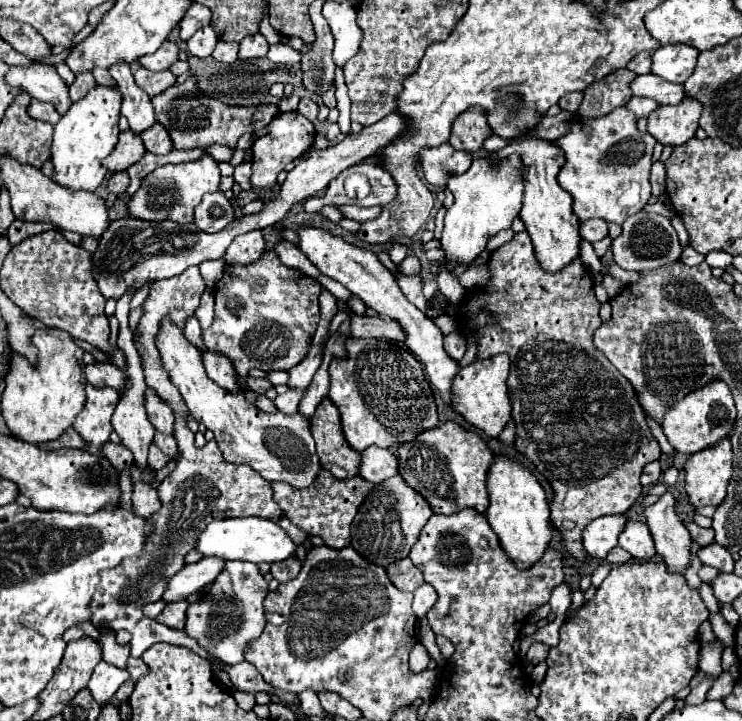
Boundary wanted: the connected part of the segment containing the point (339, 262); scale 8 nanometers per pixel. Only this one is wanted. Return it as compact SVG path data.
M304 225L296 229L298 235L298 249L320 269L322 275L332 277L334 281L342 283L348 291L358 295L368 307L372 307L378 315L388 315L390 319L398 321L402 331L406 331L404 345L416 355L416 359L422 363L430 383L438 389L440 399L452 407L452 381L460 371L460 363L452 359L444 349L444 335L442 331L432 323L428 315L424 315L416 305L412 305L406 295L400 291L394 275L378 261L378 257L362 247L356 247L352 243L346 243L340 235L334 235L322 227Z

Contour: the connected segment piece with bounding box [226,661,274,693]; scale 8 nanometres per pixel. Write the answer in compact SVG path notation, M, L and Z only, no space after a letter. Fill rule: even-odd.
M242 661L238 665L226 665L230 679L238 691L248 691L248 693L258 693L258 691L274 691L258 673L254 665L248 661Z

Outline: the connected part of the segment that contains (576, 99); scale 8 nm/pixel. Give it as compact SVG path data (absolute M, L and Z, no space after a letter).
M582 91L566 93L558 103L560 103L560 107L562 107L562 109L566 109L566 111L574 113L574 111L578 111L578 107L580 107L580 103L582 103Z

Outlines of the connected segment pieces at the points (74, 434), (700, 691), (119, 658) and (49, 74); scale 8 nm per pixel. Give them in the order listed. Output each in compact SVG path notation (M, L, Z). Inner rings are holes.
M74 427L66 429L66 433L62 433L58 439L50 441L50 443L42 443L42 449L50 451L50 449L62 449L62 447L74 447L74 449L82 449L86 445L86 441L78 435L78 431L74 431Z
M706 677L698 687L694 687L692 691L690 691L690 695L684 699L684 703L686 705L698 705L698 703L702 703L704 699L706 699L706 693L708 693L708 689L712 687L712 677Z
M98 627L98 633L100 633L100 645L102 645L102 653L104 653L104 661L124 669L128 657L130 657L130 645L120 645L116 641L116 635L114 631L102 631Z
M32 61L26 67L10 67L6 73L6 83L26 91L38 101L52 103L60 115L64 115L72 103L68 97L68 85L50 63Z

